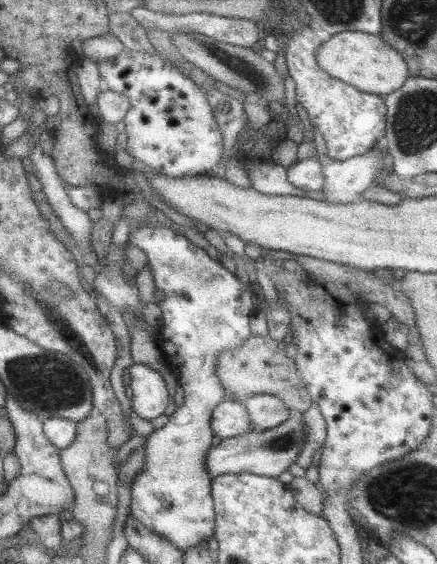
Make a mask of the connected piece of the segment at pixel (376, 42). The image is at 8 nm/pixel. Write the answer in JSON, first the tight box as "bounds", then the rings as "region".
{"bounds":[316,30,409,95],"region":[[[355,30],[333,34],[330,40],[319,44],[316,60],[318,66],[332,78],[374,95],[397,91],[409,77],[409,68],[402,55],[379,34]]]}

